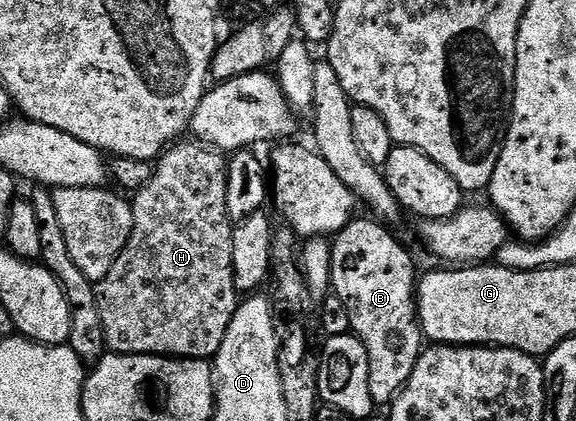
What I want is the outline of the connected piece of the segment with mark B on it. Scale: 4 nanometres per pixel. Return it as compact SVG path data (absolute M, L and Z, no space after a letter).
M358 217L356 220L348 222L342 230L339 231L337 235L332 239L331 249L333 255L331 256L331 290L336 297L339 297L343 300L343 304L347 304L347 312L351 316L351 331L356 334L357 338L364 346L367 348L367 364L369 365L369 383L371 384L371 396L373 397L374 403L381 404L381 402L385 402L385 404L392 403L393 399L397 397L398 394L401 393L402 388L407 384L407 380L411 380L411 372L415 372L415 364L419 360L419 356L421 355L421 351L423 349L423 335L421 332L421 324L417 321L417 284L419 281L419 270L416 270L413 267L413 258L411 255L405 251L405 246L400 242L399 239L396 238L395 235L392 234L390 227L388 225L382 224L380 221L372 220L373 222L368 222L367 219Z

